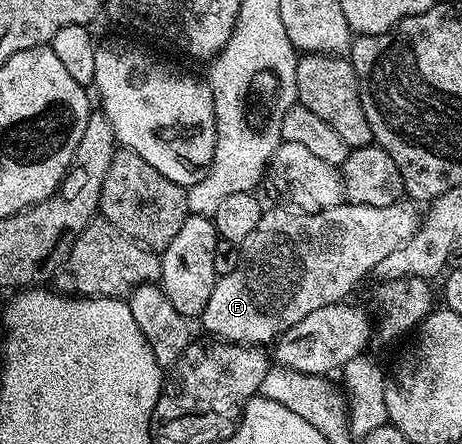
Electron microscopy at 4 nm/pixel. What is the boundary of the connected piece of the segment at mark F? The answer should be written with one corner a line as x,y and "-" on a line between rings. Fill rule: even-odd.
402,201
372,207
366,203
342,202
339,207
330,211
320,211
318,215
303,215
292,210
269,211
262,214
259,225
239,245
237,264
231,273
220,276
211,293
211,301
199,316
210,336
226,343
242,345
266,345
291,330
307,313
323,309
323,305
339,303
350,298
357,287
357,282
365,274
376,272
379,261
387,253
395,253
411,238
419,226
418,204
413,201

